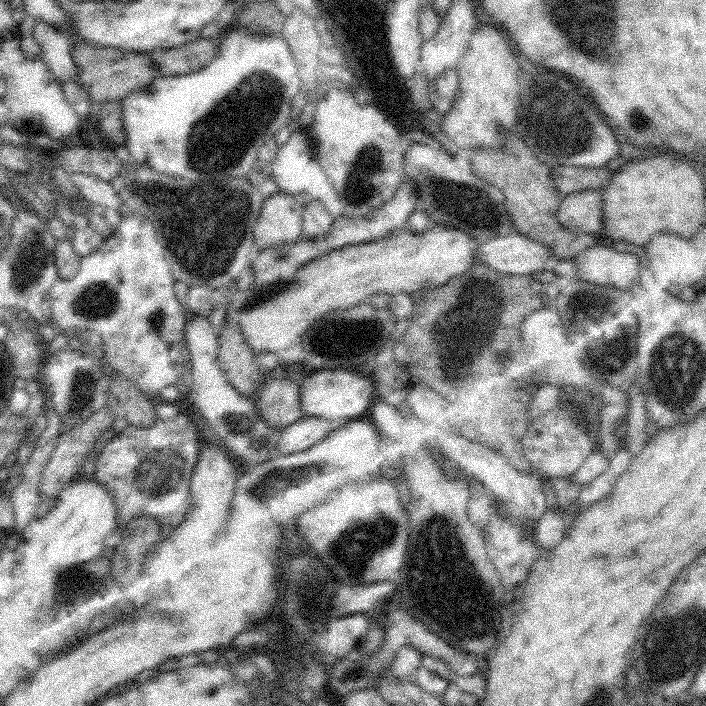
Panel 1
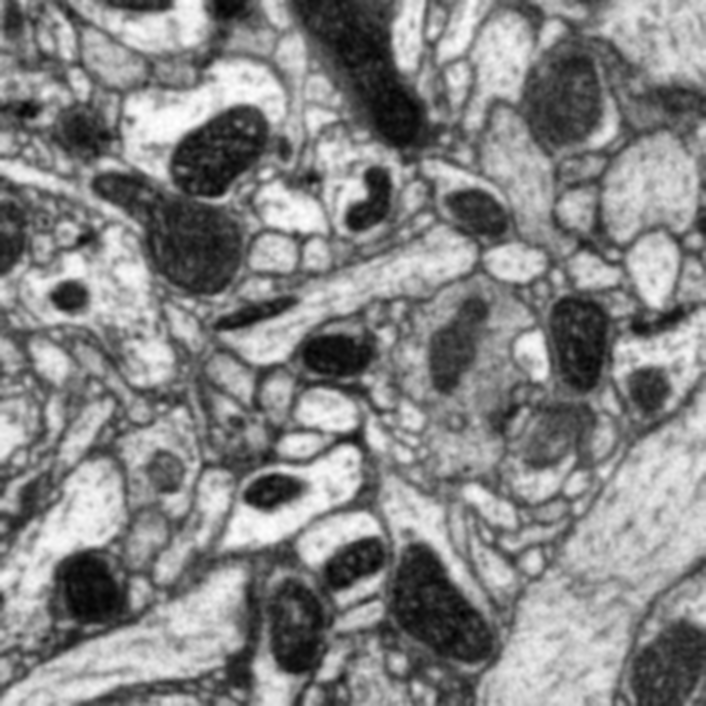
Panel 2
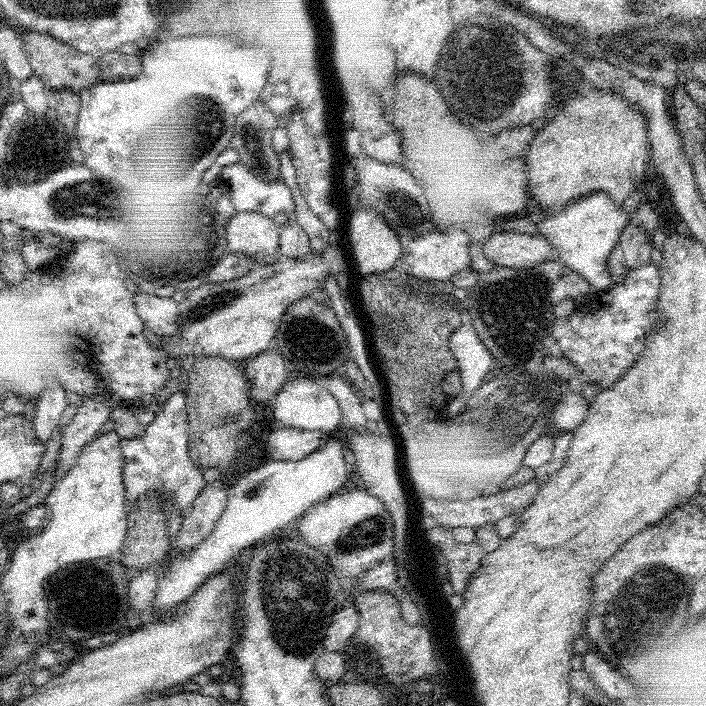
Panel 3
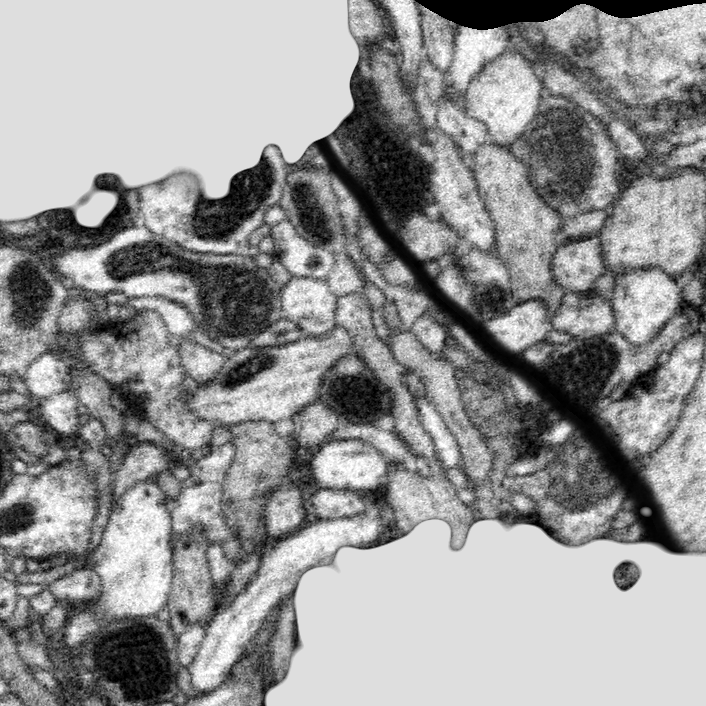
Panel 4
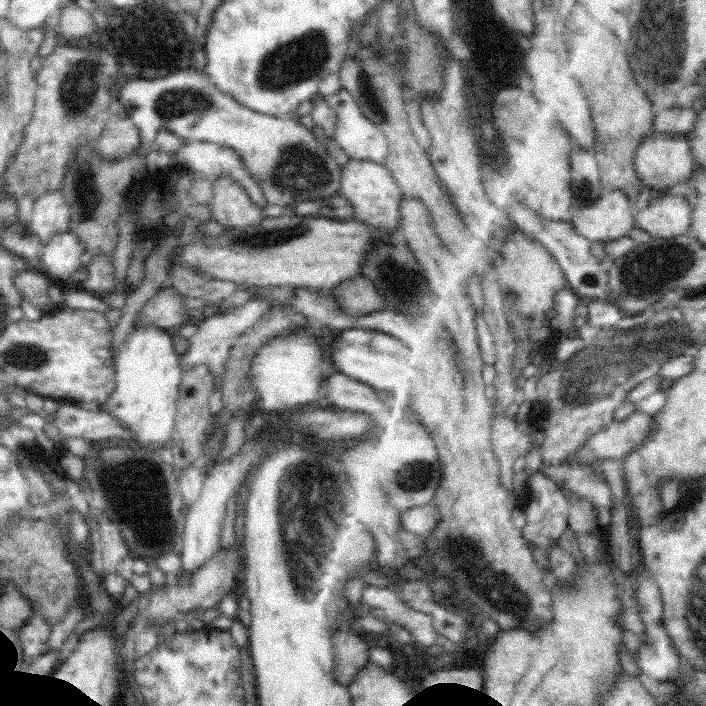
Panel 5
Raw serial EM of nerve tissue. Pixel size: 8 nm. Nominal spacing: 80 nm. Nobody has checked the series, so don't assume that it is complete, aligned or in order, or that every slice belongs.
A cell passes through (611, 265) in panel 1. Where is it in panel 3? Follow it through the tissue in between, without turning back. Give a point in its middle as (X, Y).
(510, 249)

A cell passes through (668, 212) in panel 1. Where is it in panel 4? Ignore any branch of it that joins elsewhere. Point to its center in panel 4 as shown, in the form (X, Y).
(667, 221)

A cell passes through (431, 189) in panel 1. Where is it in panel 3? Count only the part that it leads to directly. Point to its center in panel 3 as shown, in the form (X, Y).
(394, 191)

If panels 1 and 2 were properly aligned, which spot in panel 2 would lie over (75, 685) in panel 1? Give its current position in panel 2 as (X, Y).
(68, 688)

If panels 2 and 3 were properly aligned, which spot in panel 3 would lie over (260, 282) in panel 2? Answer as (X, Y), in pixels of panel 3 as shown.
(239, 261)

